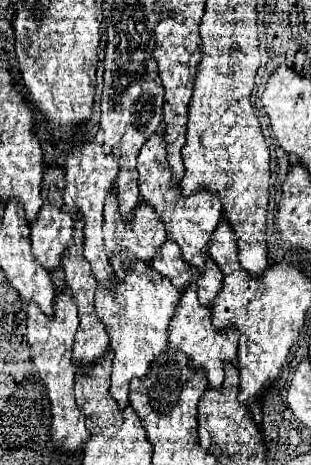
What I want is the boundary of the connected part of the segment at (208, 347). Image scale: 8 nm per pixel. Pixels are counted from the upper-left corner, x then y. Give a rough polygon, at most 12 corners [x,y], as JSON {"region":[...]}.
{"region":[[195,282],[169,326],[171,346],[221,388],[237,356],[237,330],[215,330]]}

